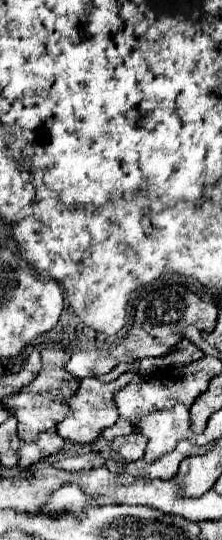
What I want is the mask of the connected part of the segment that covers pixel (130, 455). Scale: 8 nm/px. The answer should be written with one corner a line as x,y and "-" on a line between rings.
131,434
131,436
121,436
111,440
113,450
125,460
125,462
135,462
143,456
147,440
141,434

